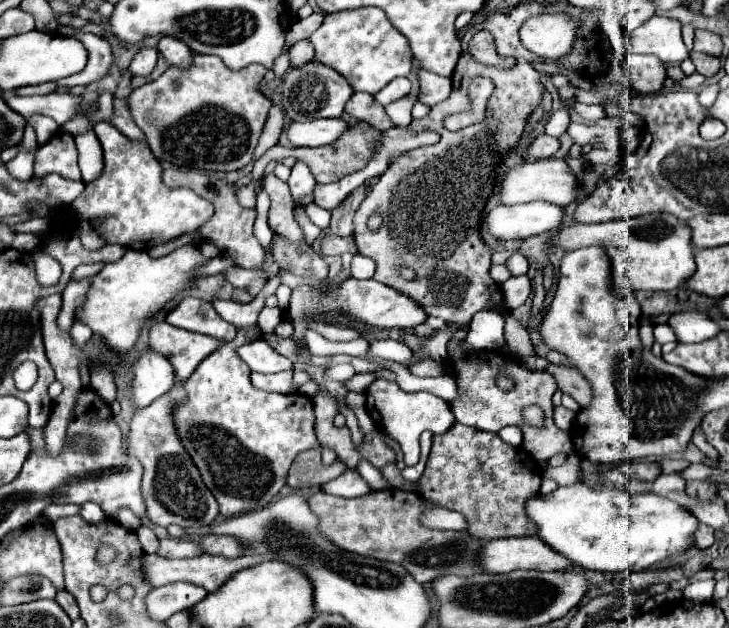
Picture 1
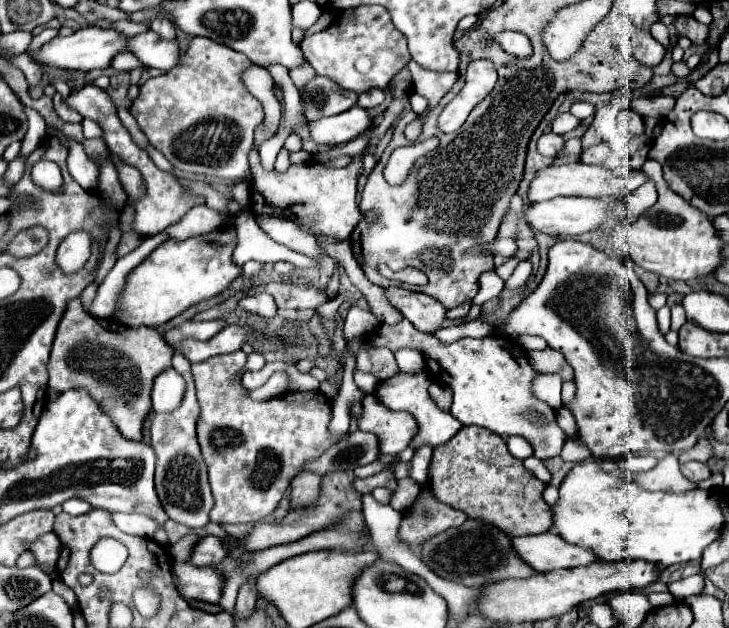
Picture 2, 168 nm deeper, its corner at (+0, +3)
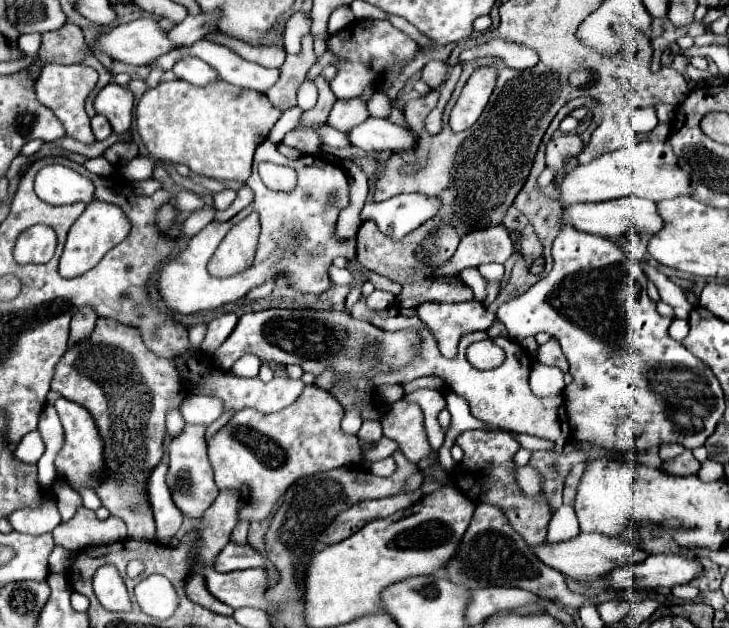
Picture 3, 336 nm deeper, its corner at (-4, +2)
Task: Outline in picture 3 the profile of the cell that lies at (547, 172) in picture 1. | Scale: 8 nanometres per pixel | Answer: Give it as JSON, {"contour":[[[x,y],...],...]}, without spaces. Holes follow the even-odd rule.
{"contour":[[[668,139],[662,141],[644,141],[634,149],[618,149],[604,153],[588,165],[578,165],[574,171],[566,173],[562,181],[562,201],[570,203],[600,203],[620,197],[644,197],[650,201],[690,197],[694,193],[690,173],[678,165],[678,159],[668,145]]]}

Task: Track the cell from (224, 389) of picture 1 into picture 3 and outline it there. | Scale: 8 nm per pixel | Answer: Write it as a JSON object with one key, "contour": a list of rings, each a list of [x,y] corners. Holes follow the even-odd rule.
{"contour":[[[306,385],[306,391],[286,409],[276,415],[262,415],[254,409],[244,409],[234,415],[208,443],[208,459],[212,463],[218,489],[234,489],[244,499],[244,507],[240,511],[240,519],[262,521],[270,515],[278,497],[300,477],[314,475],[320,471],[336,469],[342,465],[362,463],[362,449],[356,435],[344,435],[340,431],[340,421],[344,417],[342,405],[324,389],[316,385]]]}

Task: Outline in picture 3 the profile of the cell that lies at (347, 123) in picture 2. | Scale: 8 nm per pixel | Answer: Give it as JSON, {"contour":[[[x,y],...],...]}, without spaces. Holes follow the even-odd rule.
{"contour":[[[370,117],[348,133],[352,145],[372,151],[412,151],[416,147],[416,135],[408,127],[394,125],[388,119]]]}

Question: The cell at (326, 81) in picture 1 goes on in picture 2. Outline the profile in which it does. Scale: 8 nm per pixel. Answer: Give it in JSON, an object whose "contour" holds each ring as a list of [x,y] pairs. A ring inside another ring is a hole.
{"contour":[[[314,76],[304,88],[300,88],[300,98],[306,120],[318,120],[352,108],[358,96],[350,90],[342,90],[326,76]]]}

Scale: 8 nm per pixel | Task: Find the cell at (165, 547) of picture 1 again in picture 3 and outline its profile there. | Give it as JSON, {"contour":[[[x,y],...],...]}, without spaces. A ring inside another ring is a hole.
{"contour":[[[228,543],[216,557],[216,565],[214,565],[214,569],[220,573],[228,573],[236,569],[250,569],[250,567],[266,567],[266,561],[262,553],[248,543],[246,545]]]}

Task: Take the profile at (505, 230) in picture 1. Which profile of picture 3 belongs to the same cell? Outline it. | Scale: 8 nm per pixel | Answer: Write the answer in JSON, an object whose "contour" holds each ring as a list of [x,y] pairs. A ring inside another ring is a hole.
{"contour":[[[628,197],[628,199],[612,199],[606,203],[576,203],[576,205],[568,205],[562,211],[560,217],[562,223],[572,223],[576,229],[586,231],[586,233],[594,233],[594,235],[602,235],[608,239],[620,237],[632,229],[644,233],[658,233],[658,229],[664,227],[664,219],[658,215],[658,207],[654,201],[646,201],[646,199],[638,199],[638,197]]]}

